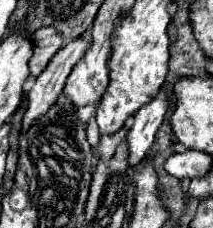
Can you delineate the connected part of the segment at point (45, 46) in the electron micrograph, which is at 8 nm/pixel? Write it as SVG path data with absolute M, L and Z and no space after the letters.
M40 27L38 31L32 33L32 45L34 45L34 53L32 59L28 61L28 67L30 67L30 77L36 77L44 71L52 55L60 49L62 39L52 27Z

